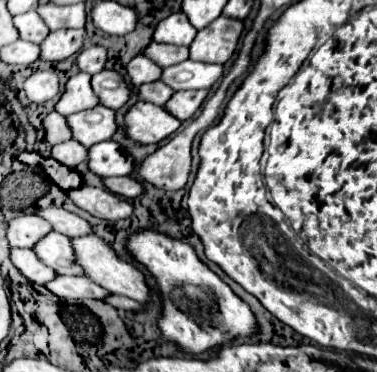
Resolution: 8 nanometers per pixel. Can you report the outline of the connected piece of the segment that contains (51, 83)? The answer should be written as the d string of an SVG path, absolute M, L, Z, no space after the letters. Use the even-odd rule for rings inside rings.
M37 70L25 80L23 90L31 102L41 104L59 94L59 78L53 70Z

